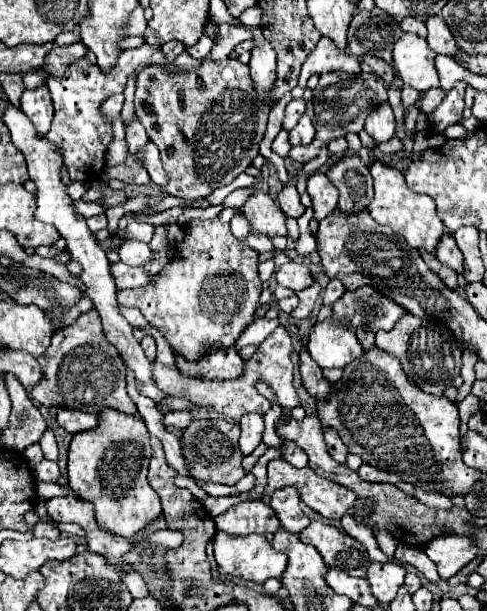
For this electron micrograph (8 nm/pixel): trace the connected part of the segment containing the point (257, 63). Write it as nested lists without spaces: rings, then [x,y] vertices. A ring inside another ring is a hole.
[[[249,27],[253,33],[253,49],[251,49],[251,79],[255,81],[255,89],[261,99],[267,99],[265,89],[273,87],[275,81],[275,51],[271,43],[263,37],[261,27]]]

